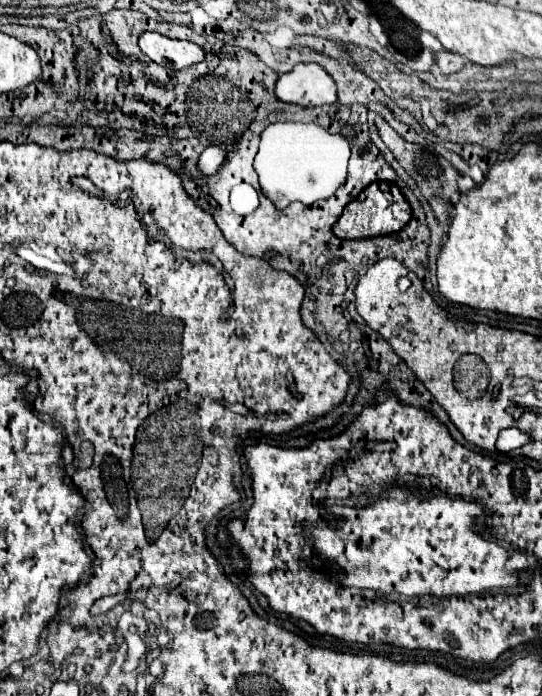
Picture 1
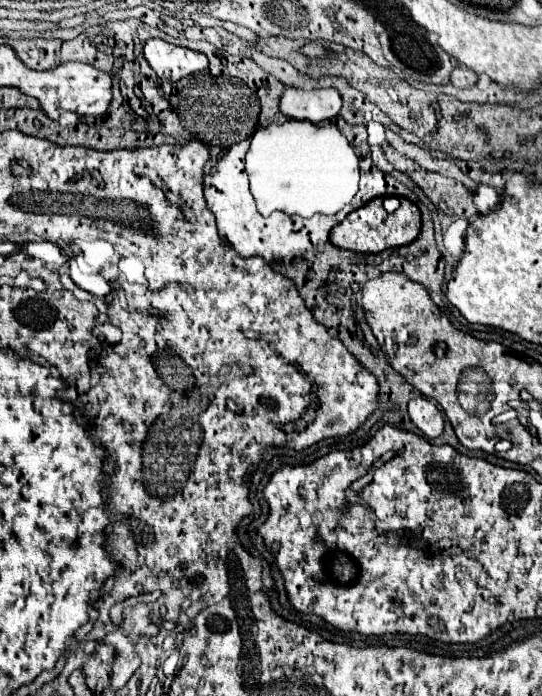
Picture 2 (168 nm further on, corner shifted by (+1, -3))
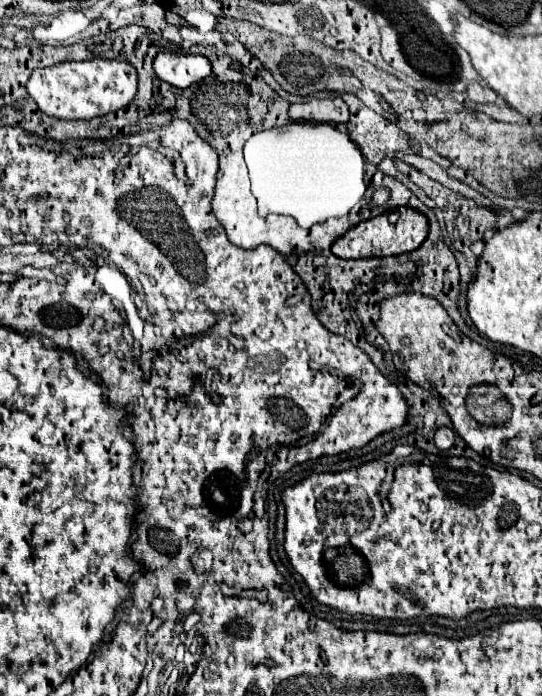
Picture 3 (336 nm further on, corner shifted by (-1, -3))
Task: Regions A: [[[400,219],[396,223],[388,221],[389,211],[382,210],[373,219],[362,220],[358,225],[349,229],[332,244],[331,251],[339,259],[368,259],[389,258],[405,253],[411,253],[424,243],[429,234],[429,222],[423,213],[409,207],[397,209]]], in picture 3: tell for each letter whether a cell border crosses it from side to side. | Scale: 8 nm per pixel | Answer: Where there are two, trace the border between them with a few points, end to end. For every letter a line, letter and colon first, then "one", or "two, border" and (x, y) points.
A: one

